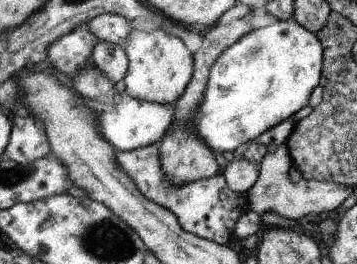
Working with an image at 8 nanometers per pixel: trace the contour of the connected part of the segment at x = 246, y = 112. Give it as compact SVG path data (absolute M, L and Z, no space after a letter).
M293 17L287 20L276 21L273 25L258 28L247 33L240 41L231 45L227 50L224 50L219 58L213 63L211 67L205 94L203 100L197 108L197 115L190 120L193 121L192 131L216 154L224 151L234 151L239 145L244 145L262 135L264 131L272 129L274 125L278 125L284 119L294 116L302 107L306 107L312 91L318 87L320 77L322 77L322 42L314 32L308 31L301 23L298 23Z

